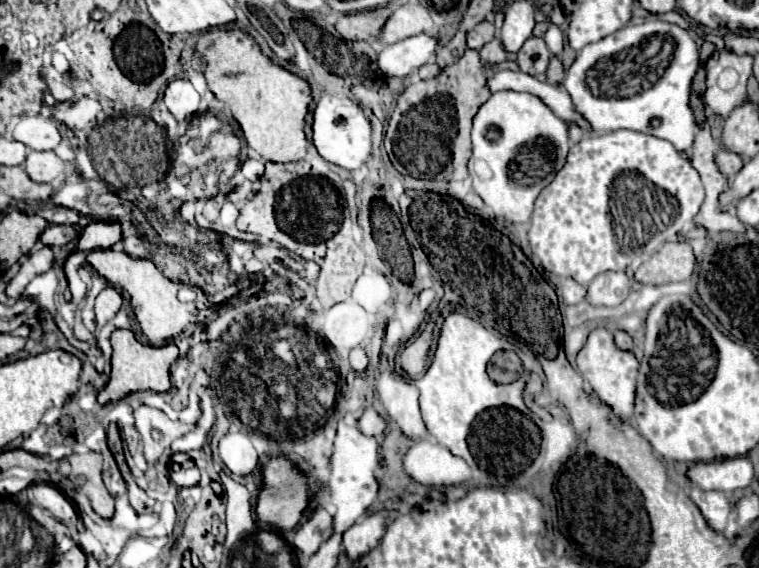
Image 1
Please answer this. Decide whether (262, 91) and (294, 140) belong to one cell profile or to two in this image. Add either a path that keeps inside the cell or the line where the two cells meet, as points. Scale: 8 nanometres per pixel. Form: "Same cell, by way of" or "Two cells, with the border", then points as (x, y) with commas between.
Same cell, by way of (285, 114)

